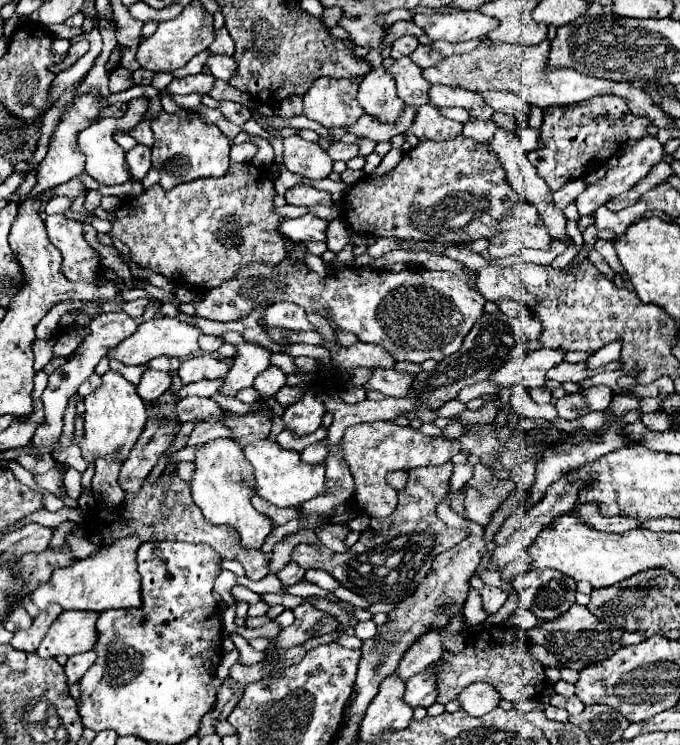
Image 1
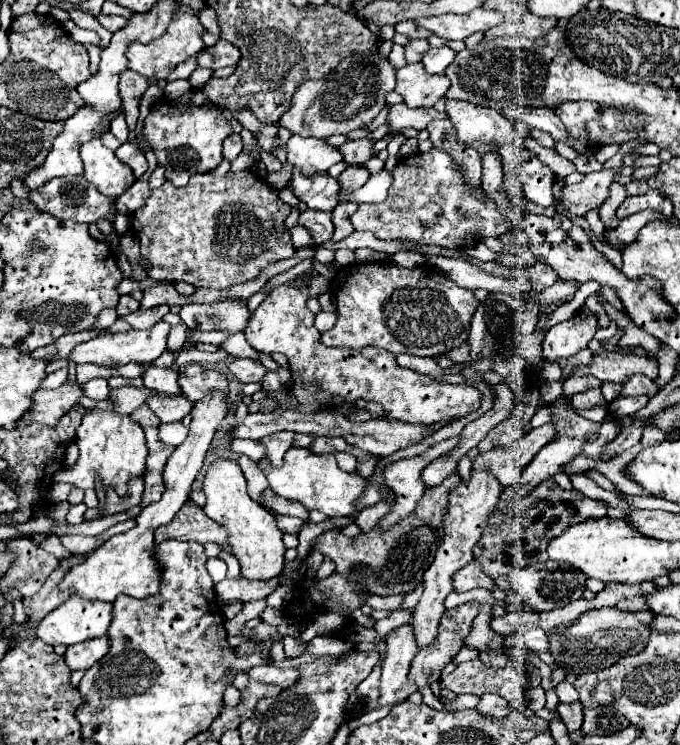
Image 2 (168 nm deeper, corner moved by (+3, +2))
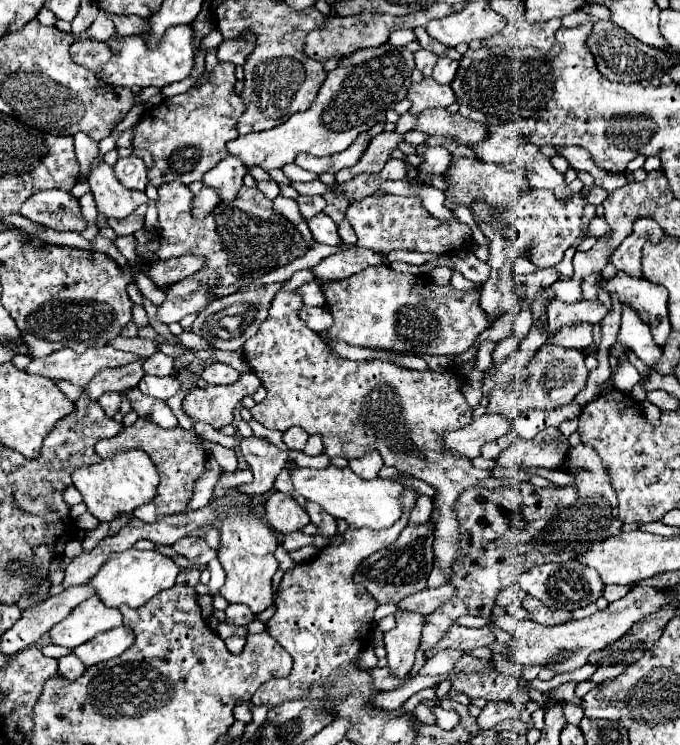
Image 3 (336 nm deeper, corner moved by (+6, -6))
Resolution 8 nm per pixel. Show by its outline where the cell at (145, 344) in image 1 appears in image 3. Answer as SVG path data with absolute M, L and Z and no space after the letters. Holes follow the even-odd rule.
M99 346L93 350L85 350L77 354L75 350L57 350L47 358L35 358L29 366L29 374L41 374L47 378L61 378L73 382L77 386L85 386L99 370L103 368L117 368L137 360L145 360L145 356L115 350L113 346Z

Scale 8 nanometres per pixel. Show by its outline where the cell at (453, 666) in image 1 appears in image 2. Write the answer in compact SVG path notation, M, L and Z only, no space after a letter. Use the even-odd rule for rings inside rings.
M480 660L458 664L450 674L440 678L442 694L500 694L508 702L524 696L520 686L520 670L516 668L488 668Z

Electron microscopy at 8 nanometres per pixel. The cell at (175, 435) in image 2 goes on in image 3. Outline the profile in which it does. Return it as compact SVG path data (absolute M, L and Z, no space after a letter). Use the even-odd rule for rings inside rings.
M202 440L202 446L208 455L213 455L224 471L236 470L238 462L234 450L206 440Z

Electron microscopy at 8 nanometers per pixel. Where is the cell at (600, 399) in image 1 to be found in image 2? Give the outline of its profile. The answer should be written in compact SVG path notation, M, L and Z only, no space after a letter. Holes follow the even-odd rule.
M642 374L632 376L632 378L624 384L624 396L640 396L640 394L654 396L654 394L658 394L658 392L660 392L660 388L656 386L656 382L650 380L648 376L642 376Z

